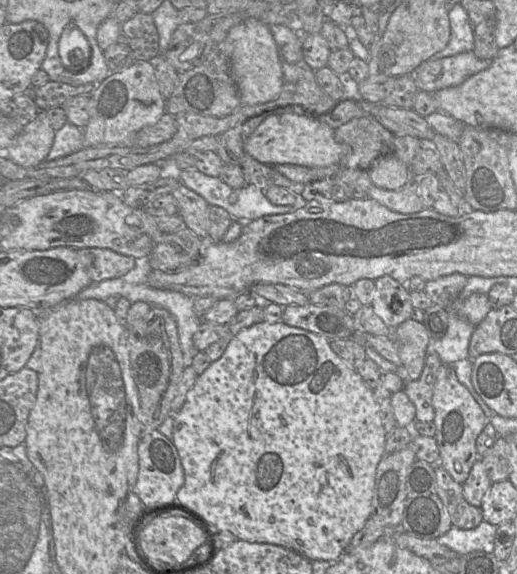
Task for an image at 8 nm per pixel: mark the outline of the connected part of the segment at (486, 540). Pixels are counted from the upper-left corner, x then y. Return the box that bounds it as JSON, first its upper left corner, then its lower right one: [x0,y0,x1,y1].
[436,521,497,556]

